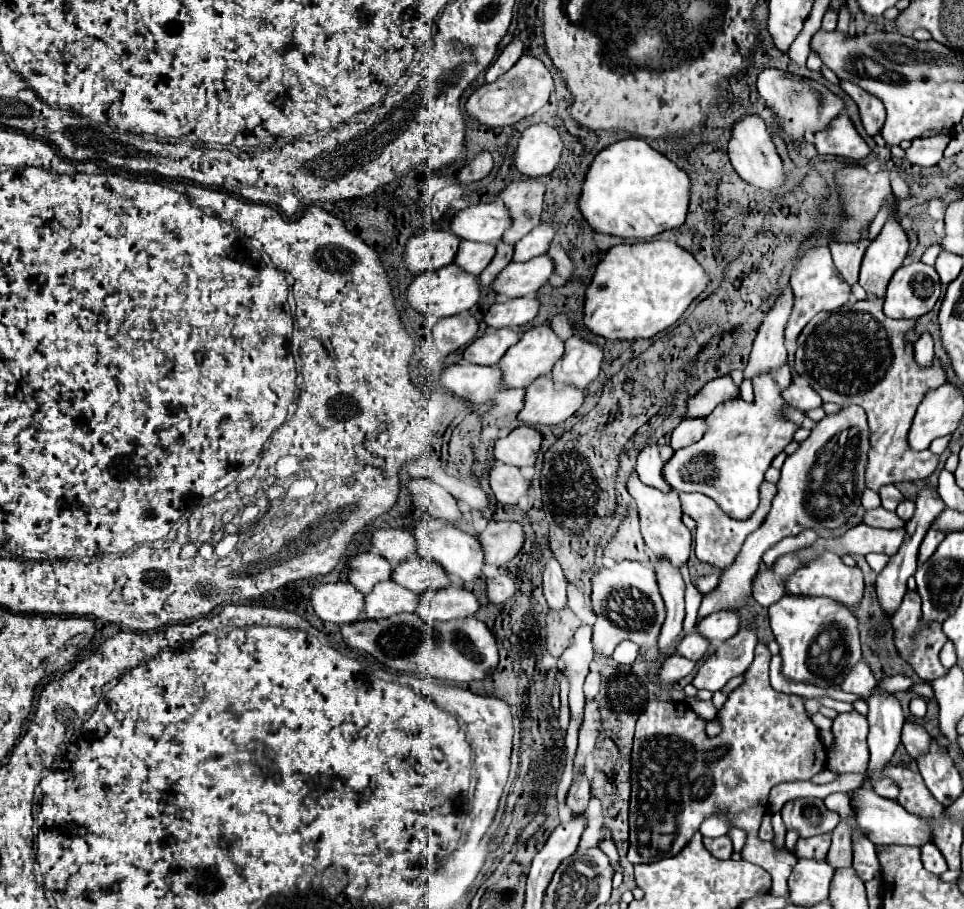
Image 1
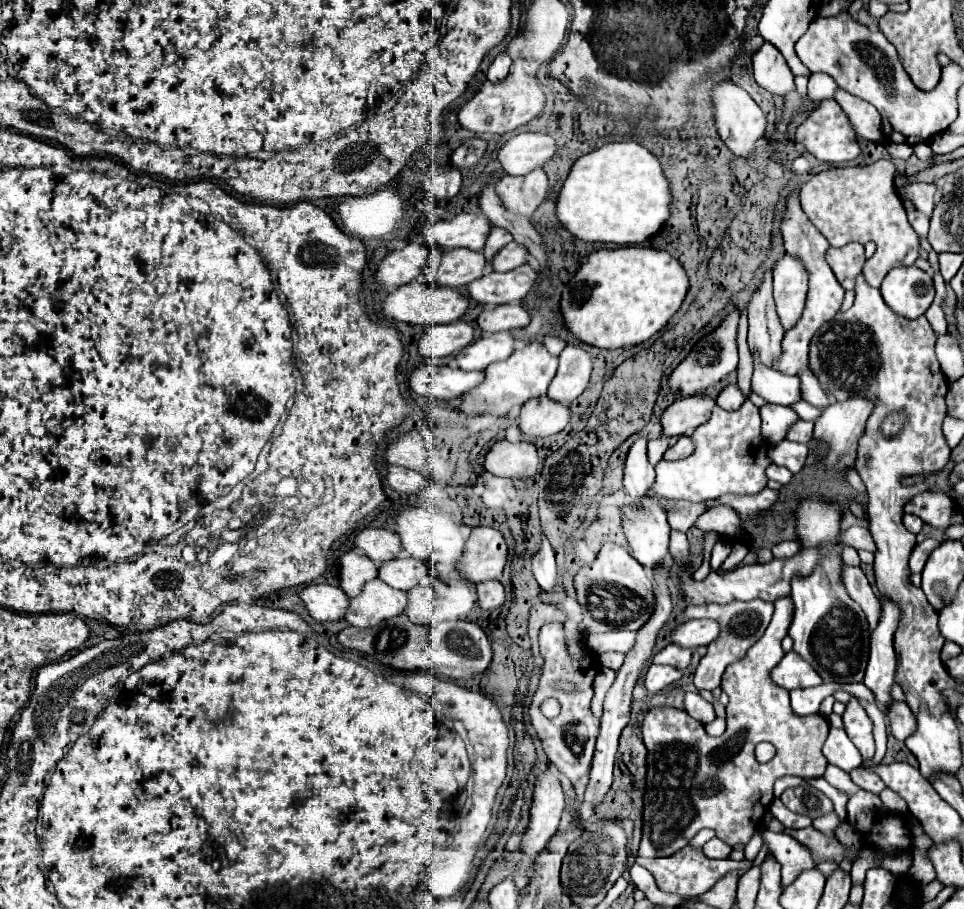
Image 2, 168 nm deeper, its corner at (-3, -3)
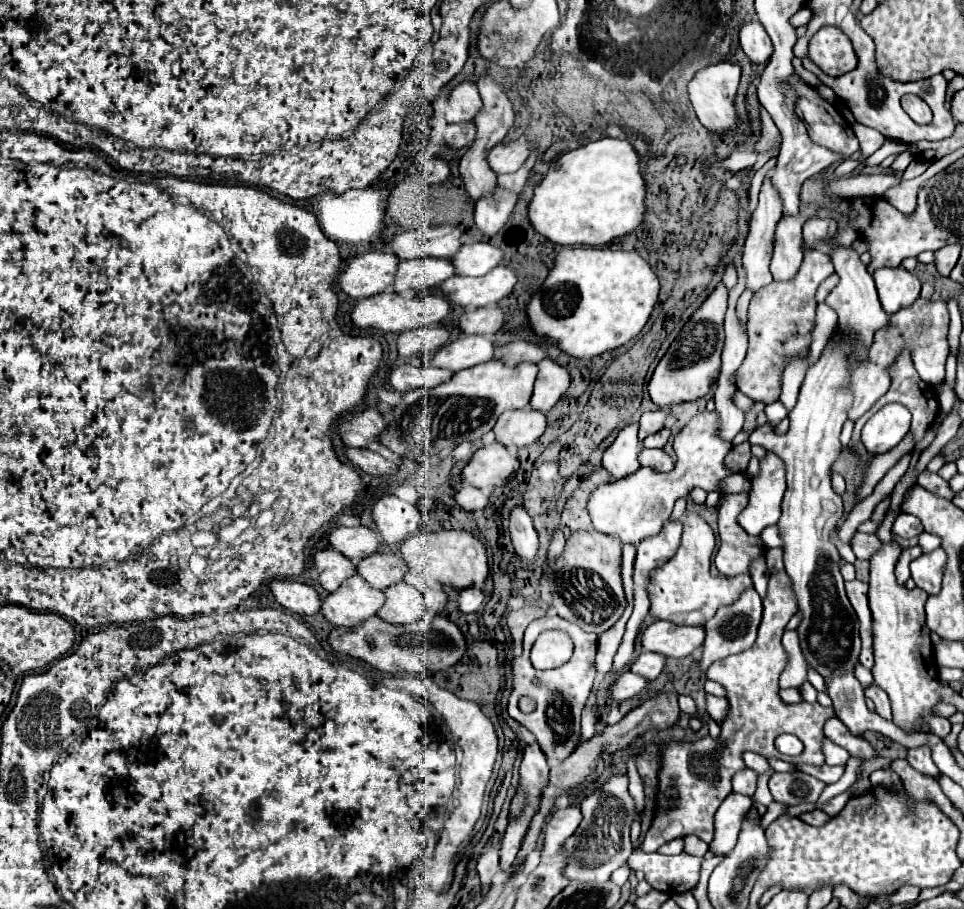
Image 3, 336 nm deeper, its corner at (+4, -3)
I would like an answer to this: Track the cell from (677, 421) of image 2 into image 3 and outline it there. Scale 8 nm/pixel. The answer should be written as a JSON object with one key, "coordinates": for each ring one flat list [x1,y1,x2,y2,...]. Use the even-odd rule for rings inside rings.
{"coordinates":[[655,410,655,412,645,412,639,420,639,440,647,438,649,434,659,432,661,426,665,426,667,416,671,414,671,410]]}

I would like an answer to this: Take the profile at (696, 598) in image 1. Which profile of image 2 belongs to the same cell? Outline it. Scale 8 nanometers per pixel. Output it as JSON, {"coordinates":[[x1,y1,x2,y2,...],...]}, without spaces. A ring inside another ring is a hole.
{"coordinates":[[671,530,669,550,679,566,685,565,689,561,690,555,690,547,686,534,677,530]]}

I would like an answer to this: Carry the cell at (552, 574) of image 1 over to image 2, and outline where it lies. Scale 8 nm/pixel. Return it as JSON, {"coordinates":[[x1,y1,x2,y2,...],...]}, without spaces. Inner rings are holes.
{"coordinates":[[544,534,540,536,540,550,532,556,532,572,542,590,546,590,546,592,554,590,554,586,558,582,556,558,554,558,554,550,552,550,550,542,544,538]]}

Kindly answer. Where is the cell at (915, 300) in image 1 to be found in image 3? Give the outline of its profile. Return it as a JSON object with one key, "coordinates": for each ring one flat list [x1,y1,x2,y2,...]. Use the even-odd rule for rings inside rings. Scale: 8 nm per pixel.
{"coordinates":[[879,268,873,272,879,300,887,314,909,308,921,294,921,282,905,268]]}

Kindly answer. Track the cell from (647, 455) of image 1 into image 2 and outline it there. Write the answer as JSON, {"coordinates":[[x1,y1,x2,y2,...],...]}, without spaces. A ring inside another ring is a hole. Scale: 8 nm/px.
{"coordinates":[[660,436,660,438,656,438,656,440,650,440,650,442,648,442,648,458,652,460,652,464,654,464,654,466,662,460,664,452,668,450,668,446,676,444,676,440,678,440,676,436,672,436,672,438]]}

